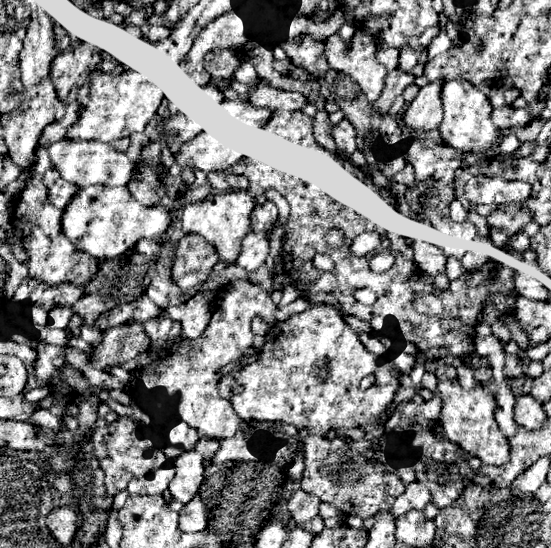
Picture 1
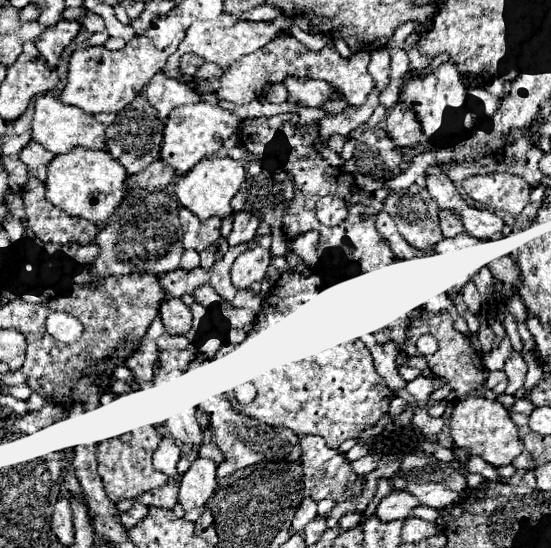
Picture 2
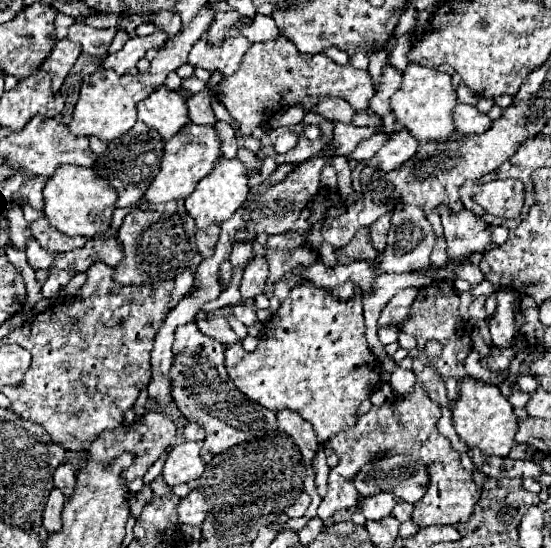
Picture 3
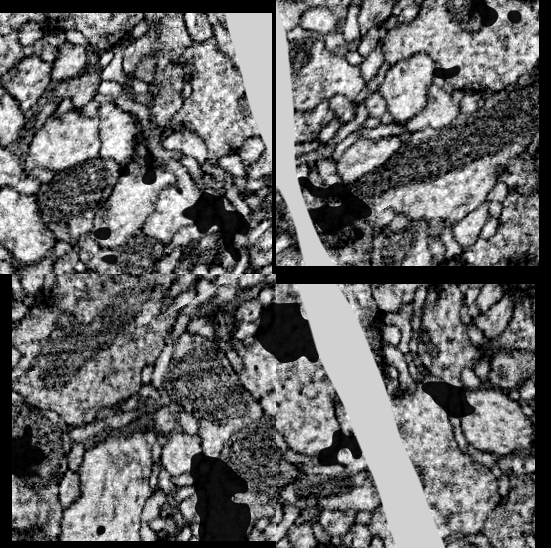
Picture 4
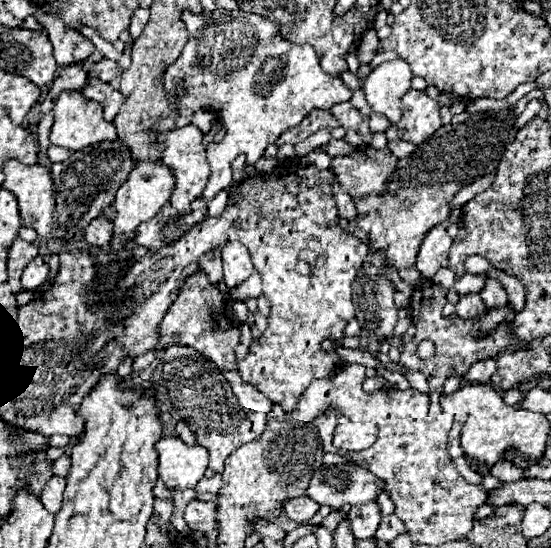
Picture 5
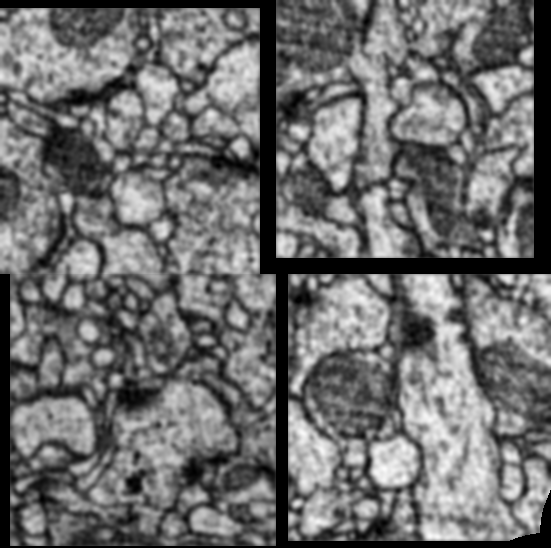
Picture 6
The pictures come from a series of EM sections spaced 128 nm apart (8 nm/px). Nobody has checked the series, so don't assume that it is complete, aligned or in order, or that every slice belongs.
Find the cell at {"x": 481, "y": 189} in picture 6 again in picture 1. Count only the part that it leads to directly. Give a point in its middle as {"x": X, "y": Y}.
{"x": 106, "y": 221}

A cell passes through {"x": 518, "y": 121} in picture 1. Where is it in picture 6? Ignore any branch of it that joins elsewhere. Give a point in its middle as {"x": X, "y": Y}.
{"x": 125, "y": 112}

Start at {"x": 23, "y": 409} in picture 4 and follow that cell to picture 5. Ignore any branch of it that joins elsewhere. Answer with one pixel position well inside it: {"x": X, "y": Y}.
{"x": 13, "y": 456}

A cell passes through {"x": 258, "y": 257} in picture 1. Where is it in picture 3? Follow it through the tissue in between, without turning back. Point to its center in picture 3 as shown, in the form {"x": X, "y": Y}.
{"x": 242, "y": 253}

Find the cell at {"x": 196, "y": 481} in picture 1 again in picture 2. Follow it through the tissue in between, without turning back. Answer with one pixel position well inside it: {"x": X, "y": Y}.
{"x": 198, "y": 485}

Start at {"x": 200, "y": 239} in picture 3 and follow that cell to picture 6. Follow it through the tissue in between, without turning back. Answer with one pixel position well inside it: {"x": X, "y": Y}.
{"x": 301, "y": 41}

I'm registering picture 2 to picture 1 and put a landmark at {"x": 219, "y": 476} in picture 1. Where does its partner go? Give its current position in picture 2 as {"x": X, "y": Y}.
{"x": 233, "y": 486}

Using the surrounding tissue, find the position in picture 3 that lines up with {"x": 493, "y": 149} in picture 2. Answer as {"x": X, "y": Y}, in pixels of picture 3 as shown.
{"x": 496, "y": 157}

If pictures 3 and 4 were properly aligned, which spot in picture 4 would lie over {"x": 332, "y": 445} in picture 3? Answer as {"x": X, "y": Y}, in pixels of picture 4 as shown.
{"x": 307, "y": 455}

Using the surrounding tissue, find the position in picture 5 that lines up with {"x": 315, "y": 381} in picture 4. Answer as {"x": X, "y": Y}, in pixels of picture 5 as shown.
{"x": 333, "y": 368}

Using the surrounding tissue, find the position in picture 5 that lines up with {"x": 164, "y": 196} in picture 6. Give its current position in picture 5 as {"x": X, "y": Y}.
{"x": 345, "y": 184}

